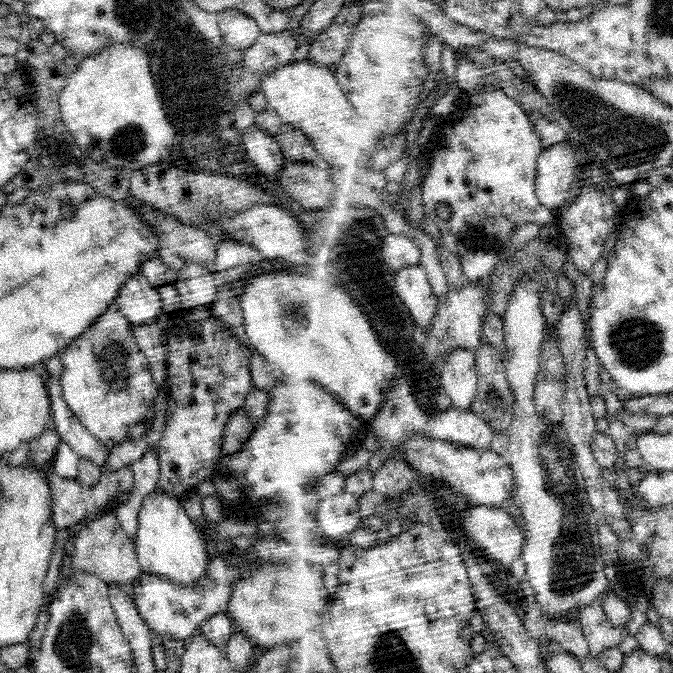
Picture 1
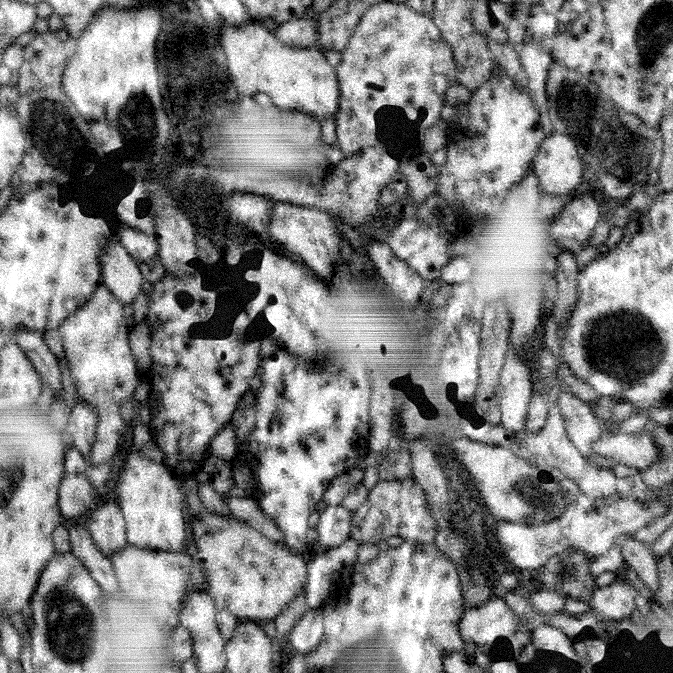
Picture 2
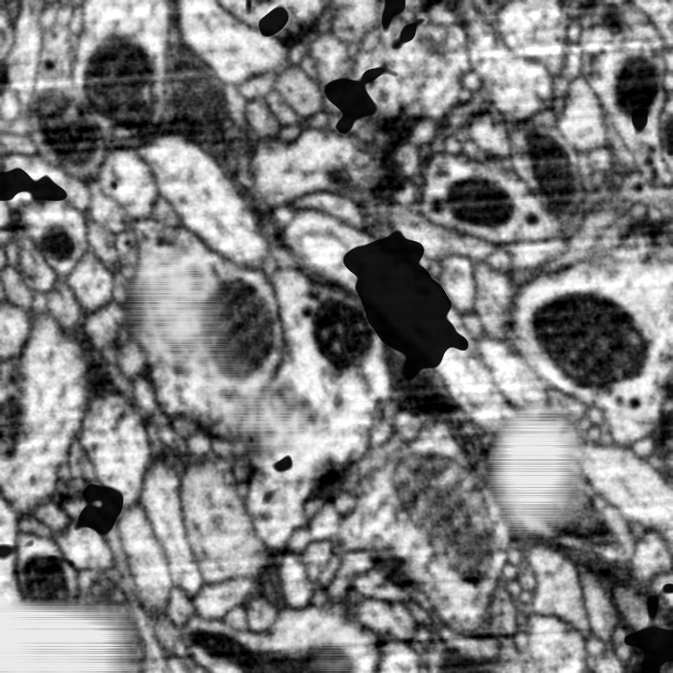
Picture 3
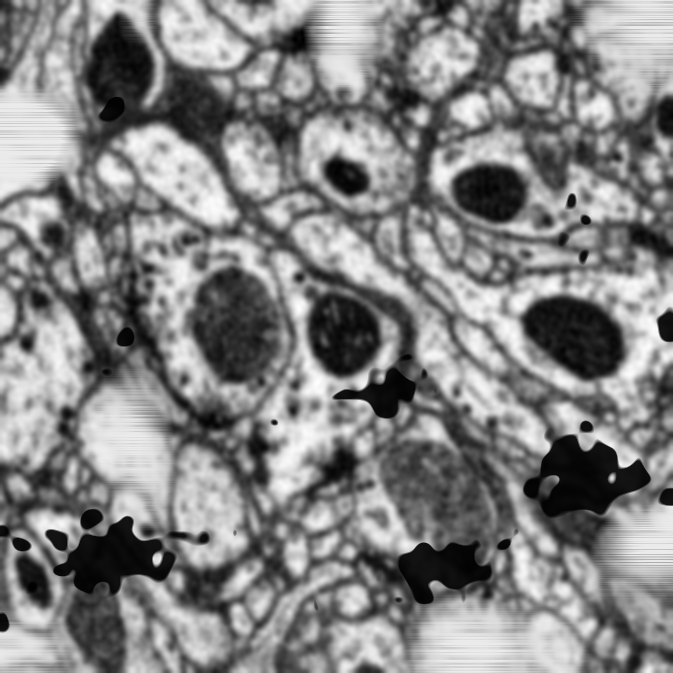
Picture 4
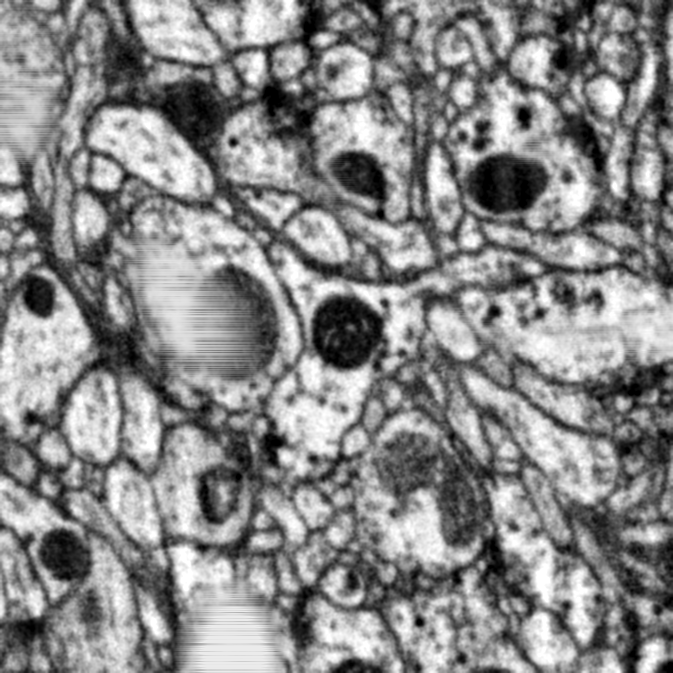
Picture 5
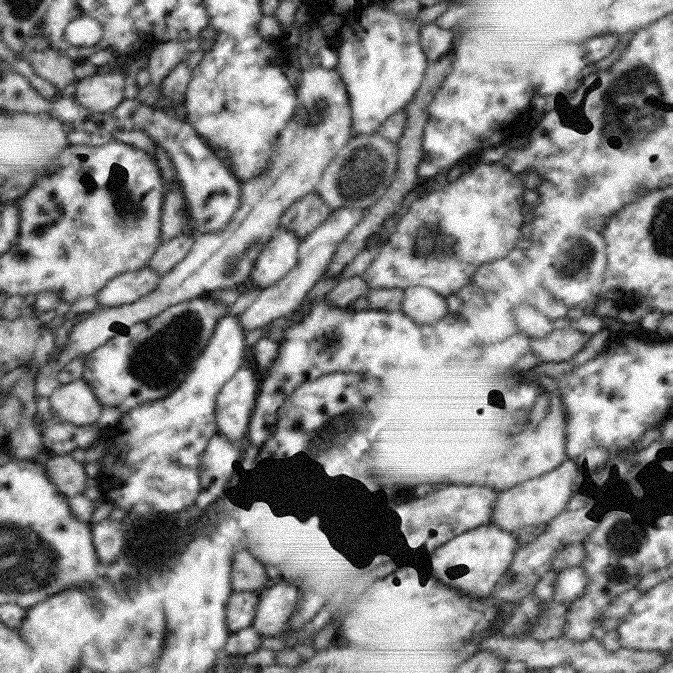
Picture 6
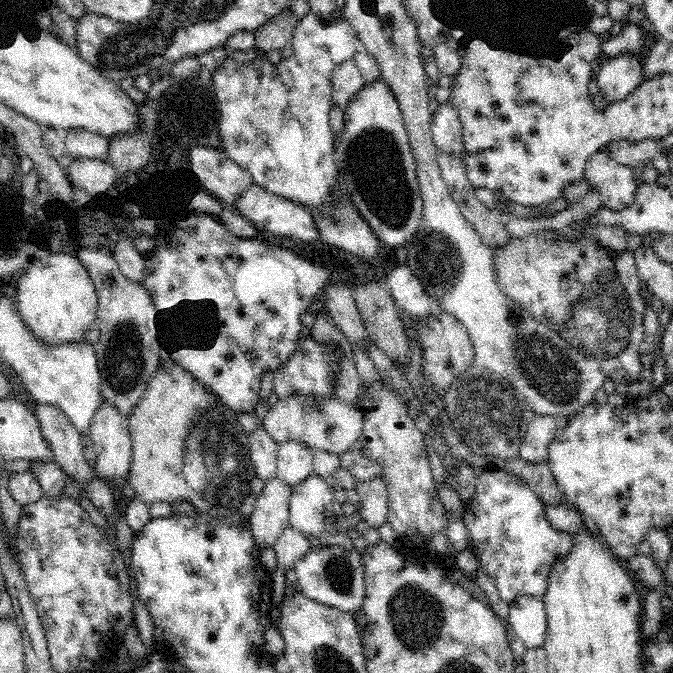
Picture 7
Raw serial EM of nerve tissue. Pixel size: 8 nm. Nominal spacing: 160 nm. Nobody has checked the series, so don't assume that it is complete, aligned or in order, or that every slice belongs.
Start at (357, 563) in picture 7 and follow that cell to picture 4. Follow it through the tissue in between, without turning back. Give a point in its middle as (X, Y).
(353, 600)

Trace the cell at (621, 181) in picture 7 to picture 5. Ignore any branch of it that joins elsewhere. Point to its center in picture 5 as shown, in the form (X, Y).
(647, 165)

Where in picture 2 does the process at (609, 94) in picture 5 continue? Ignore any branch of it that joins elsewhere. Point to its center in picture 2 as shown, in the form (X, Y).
(558, 166)

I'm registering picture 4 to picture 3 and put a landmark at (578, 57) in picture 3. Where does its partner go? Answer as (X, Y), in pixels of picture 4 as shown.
(578, 57)

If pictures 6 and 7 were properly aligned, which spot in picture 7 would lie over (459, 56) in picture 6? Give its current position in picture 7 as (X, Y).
(576, 539)

